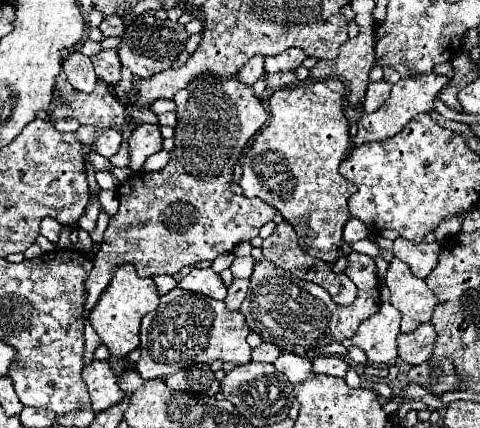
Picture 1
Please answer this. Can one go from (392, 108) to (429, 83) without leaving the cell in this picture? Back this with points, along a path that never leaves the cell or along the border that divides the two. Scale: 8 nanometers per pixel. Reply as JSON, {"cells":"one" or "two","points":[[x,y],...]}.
{"cells":"one","points":[[411,95]]}

